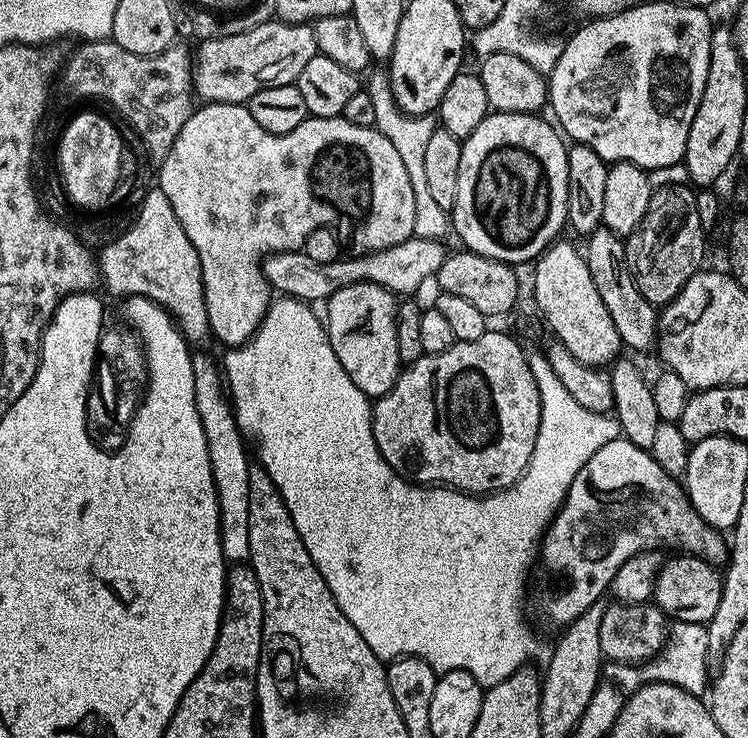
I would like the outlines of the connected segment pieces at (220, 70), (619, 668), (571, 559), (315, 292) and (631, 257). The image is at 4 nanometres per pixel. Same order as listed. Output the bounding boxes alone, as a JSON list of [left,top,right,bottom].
[[192,18,318,104],[603,621,710,697],[534,438,730,626],[262,234,446,302],[625,185,706,306]]

